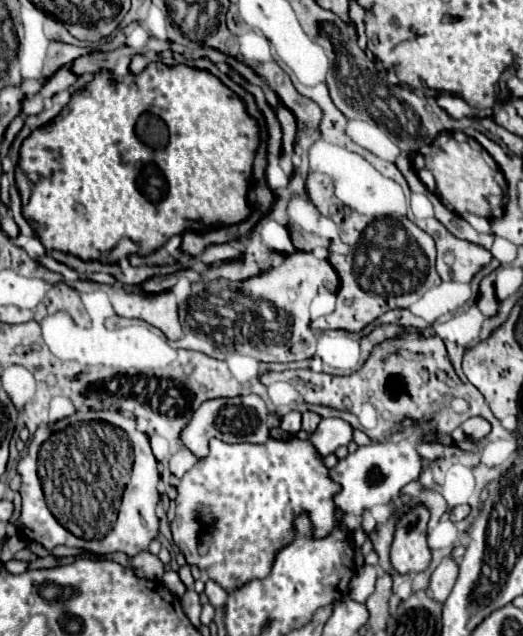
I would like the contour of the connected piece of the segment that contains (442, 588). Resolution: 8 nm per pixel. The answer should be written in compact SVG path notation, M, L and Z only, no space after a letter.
M445 557L445 559L439 563L439 567L433 571L433 575L431 575L431 585L429 585L429 589L431 589L431 595L433 595L435 601L443 603L443 601L447 599L447 595L451 593L451 589L453 589L453 585L455 585L457 575L459 575L459 565L457 565L457 561L455 561L453 557Z

